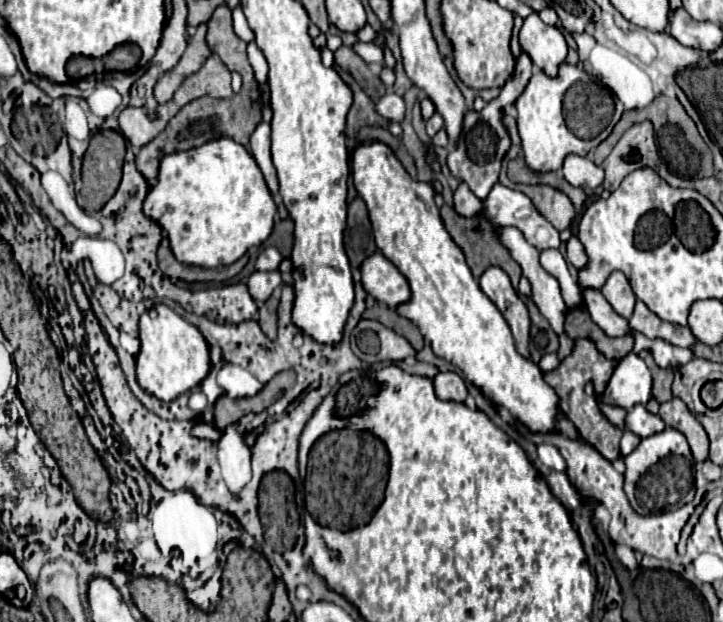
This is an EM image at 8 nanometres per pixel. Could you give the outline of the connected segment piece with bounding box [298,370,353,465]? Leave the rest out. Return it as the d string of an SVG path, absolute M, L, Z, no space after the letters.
M347 371L339 377L336 387L330 391L330 395L322 401L322 405L316 409L316 413L312 415L312 419L306 423L302 437L300 437L300 451L298 451L298 463L306 465L308 453L312 449L312 445L316 443L318 437L322 437L324 433L328 433L330 429L336 429L336 425L340 425L340 421L344 421L344 417L332 417L332 397L336 397L338 389L345 385L353 378L353 371Z

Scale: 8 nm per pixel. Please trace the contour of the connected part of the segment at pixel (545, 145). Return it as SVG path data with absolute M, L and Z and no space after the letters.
M568 63L560 65L560 73L554 79L544 71L534 69L528 87L514 105L518 109L516 125L522 139L522 153L528 167L536 173L560 169L564 157L570 153L584 157L590 149L598 147L614 127L614 95L576 65Z

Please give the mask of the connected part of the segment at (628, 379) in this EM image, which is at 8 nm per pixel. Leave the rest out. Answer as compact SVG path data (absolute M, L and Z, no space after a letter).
M628 353L616 365L602 399L608 405L632 409L638 403L642 405L648 403L650 389L652 389L652 377L646 363L636 353Z

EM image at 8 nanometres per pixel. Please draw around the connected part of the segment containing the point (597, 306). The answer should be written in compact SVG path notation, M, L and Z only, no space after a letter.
M584 289L584 305L590 311L592 321L604 329L608 337L624 337L630 335L632 329L628 325L626 317L620 317L612 305L604 299L604 295L596 289Z

